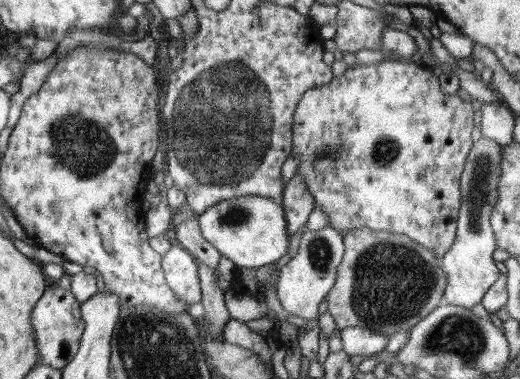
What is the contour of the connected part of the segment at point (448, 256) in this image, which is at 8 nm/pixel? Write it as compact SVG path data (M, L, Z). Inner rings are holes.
M480 139L472 143L472 149L464 161L464 171L460 175L460 205L458 205L458 217L456 217L456 237L452 247L440 257L440 269L446 275L446 287L444 287L444 303L454 307L472 309L480 303L482 295L494 285L498 279L498 269L492 259L492 253L496 251L496 241L490 231L490 211L496 203L496 185L500 179L500 157L502 157L502 145L490 139Z

